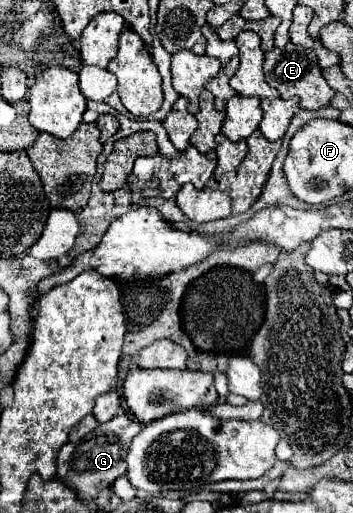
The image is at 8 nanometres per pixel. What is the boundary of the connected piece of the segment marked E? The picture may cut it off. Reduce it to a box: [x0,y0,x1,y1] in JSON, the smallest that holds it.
[265,42,333,110]

